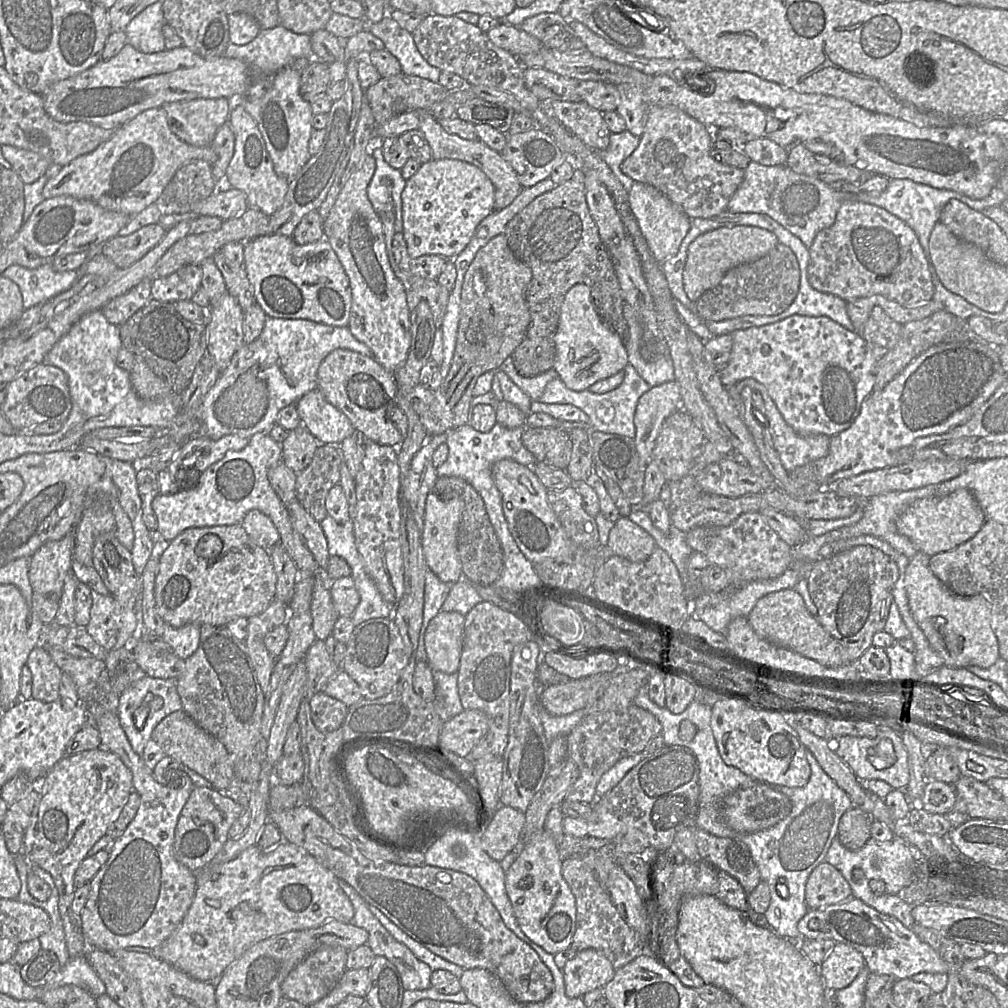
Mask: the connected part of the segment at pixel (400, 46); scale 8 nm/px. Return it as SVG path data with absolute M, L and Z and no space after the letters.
M389 15L380 22L369 23L367 30L380 38L385 49L398 59L402 73L438 83L441 70L424 59L417 49L413 34L401 28Z

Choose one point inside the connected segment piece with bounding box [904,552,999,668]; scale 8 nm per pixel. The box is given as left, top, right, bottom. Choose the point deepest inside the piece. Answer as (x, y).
(957, 627)

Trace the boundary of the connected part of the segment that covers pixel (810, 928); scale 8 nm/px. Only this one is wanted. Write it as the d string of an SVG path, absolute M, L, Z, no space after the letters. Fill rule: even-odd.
M851 897L823 909L810 909L798 922L797 928L804 939L832 939L850 945L863 955L865 966L871 973L896 979L910 978L922 972L948 974L948 965L930 945L897 918L880 913L858 898Z

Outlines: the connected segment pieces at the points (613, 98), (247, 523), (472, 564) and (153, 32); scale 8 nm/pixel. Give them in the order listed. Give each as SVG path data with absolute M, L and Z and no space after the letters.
M580 81L577 88L580 101L605 113L615 111L620 103L620 93L616 85L600 81Z
M250 510L240 524L250 539L262 548L270 550L280 543L280 534L274 523L259 510Z
M438 477L433 493L444 502L455 498L463 500L465 507L457 531L457 547L462 565L463 577L474 585L491 585L502 574L503 551L487 514L485 503L476 489L460 477Z
M162 1L153 3L135 16L124 29L127 43L142 53L164 51L162 28L165 24Z

